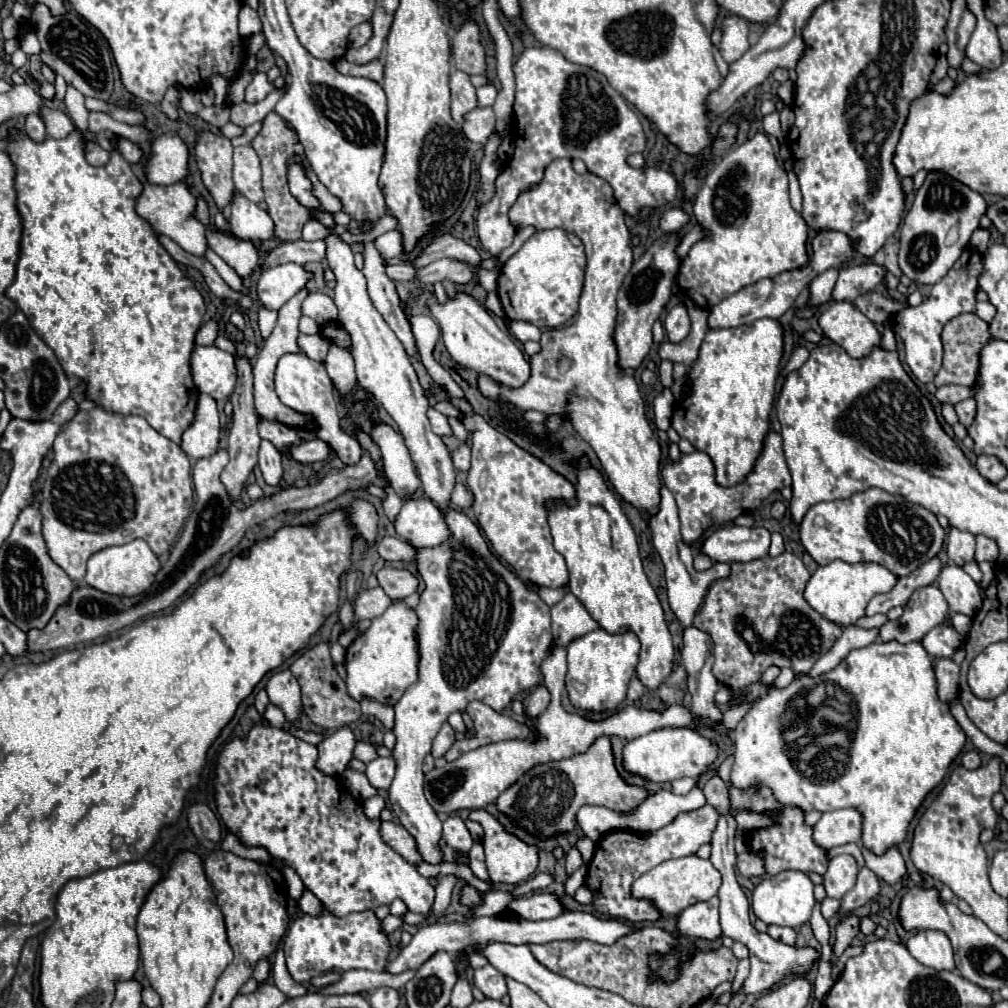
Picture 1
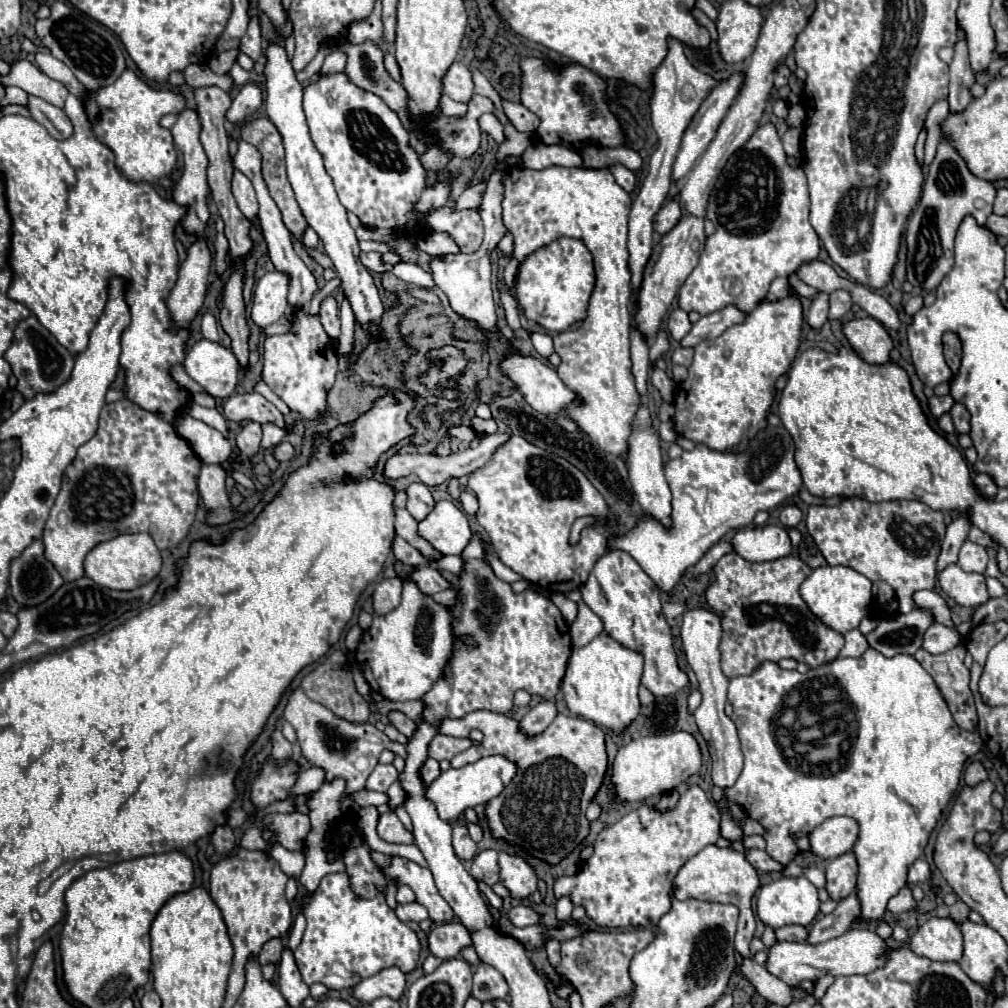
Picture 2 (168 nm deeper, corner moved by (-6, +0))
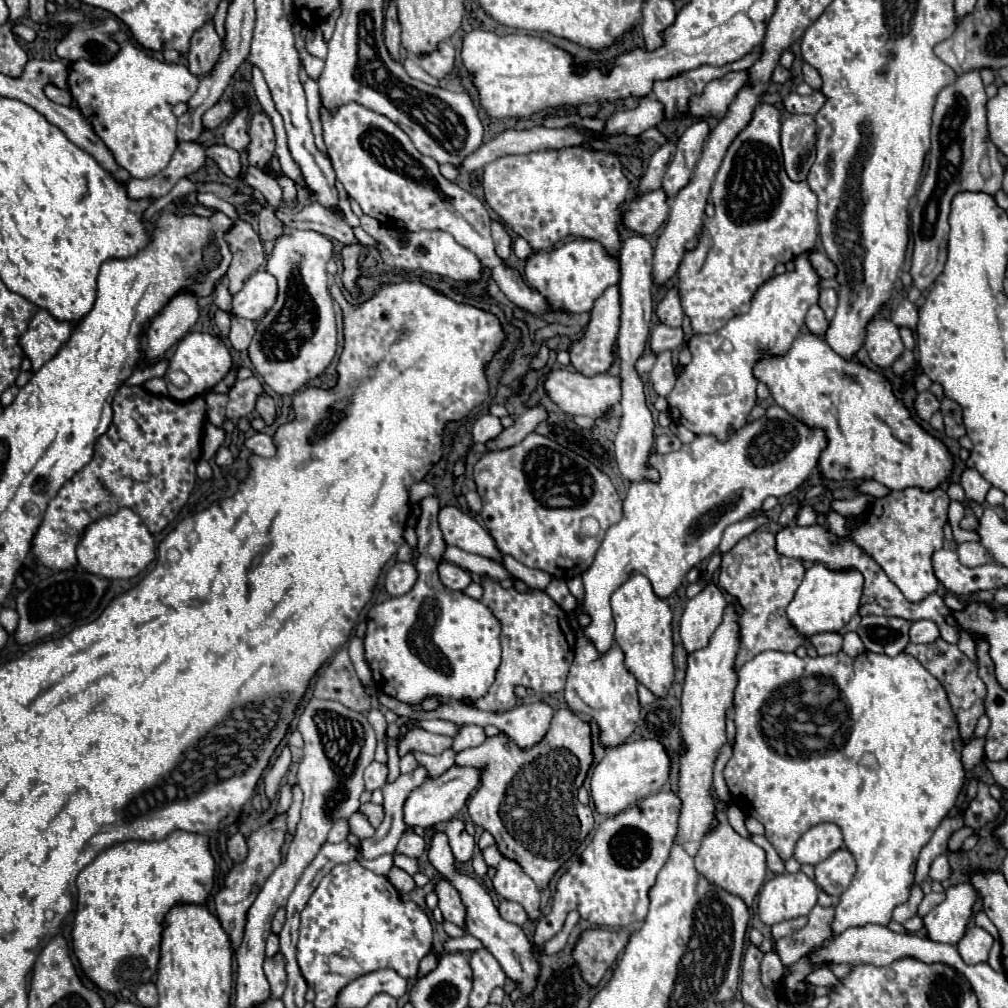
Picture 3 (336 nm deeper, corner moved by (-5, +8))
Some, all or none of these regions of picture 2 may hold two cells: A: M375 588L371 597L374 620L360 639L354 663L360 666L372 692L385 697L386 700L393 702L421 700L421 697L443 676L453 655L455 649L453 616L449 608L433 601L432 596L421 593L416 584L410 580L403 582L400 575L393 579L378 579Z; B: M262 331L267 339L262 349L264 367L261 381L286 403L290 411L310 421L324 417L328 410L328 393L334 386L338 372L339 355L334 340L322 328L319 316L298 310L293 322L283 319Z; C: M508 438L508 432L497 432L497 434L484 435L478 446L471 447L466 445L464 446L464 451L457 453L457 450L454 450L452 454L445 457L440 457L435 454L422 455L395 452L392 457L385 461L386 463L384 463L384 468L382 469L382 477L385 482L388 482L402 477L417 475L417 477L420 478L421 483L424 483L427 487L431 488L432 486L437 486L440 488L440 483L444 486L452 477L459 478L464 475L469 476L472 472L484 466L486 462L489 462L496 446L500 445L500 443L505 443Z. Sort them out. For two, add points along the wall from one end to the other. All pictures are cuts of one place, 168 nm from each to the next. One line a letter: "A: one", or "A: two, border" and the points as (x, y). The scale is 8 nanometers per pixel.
A: two, border (403, 582), (400, 601), (397, 605), (384, 614), (374, 616)
B: two, border (293, 322), (293, 329), (291, 331), (267, 336)
C: one

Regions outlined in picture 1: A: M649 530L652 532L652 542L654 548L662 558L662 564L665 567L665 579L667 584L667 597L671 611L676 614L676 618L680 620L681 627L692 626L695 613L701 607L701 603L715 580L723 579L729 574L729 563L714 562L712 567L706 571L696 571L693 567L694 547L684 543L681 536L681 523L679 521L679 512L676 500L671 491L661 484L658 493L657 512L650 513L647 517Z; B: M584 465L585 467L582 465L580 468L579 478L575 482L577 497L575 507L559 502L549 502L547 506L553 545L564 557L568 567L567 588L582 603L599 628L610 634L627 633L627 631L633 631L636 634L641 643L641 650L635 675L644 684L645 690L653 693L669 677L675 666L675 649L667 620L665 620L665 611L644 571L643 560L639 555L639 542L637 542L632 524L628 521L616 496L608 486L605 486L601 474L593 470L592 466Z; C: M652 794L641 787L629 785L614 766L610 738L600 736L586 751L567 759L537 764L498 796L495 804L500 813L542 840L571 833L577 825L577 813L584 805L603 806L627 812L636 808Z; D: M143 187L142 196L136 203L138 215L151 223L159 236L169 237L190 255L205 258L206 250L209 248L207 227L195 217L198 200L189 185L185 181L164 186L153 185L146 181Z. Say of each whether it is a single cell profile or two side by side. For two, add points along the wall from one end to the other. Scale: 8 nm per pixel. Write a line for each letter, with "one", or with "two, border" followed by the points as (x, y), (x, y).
A: one
B: one
C: one
D: one

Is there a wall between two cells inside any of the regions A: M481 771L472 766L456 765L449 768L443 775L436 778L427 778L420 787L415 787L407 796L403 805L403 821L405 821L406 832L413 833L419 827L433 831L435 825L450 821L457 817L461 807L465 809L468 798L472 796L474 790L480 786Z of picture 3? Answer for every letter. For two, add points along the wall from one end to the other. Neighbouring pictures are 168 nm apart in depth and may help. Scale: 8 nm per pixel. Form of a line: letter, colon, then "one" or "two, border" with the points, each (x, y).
A: one

